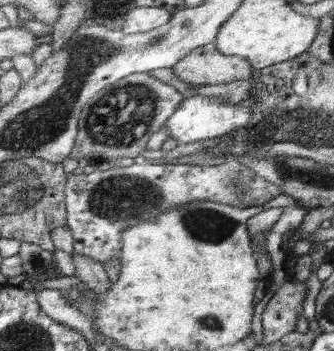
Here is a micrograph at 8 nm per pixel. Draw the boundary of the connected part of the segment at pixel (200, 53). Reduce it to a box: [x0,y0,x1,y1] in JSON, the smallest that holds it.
[173,43,255,86]

